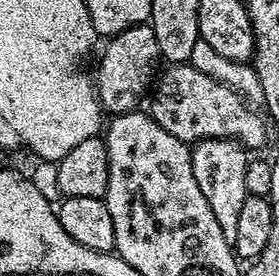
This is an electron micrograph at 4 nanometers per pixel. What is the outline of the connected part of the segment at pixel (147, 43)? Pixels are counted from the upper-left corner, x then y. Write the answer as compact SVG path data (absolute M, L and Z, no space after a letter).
M147 23L125 29L107 42L109 44L102 54L98 76L96 74L94 78L99 105L109 115L126 114L140 106L140 100L155 81L158 72L156 68L161 61L158 43L154 30Z

